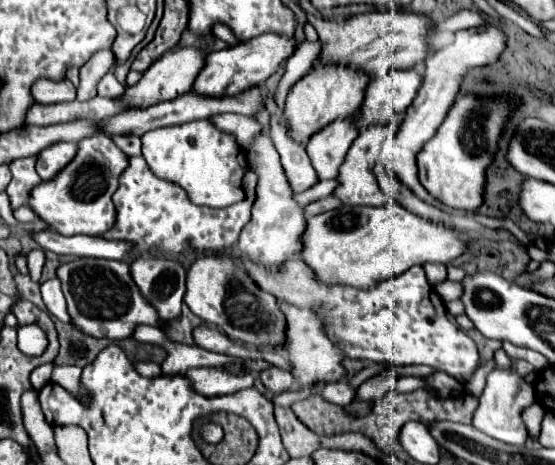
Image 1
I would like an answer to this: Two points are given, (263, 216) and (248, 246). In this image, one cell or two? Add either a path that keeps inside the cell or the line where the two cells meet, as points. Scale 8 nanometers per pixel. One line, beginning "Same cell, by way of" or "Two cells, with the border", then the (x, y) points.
Same cell, by way of (253, 246)

